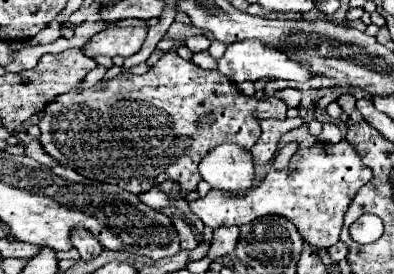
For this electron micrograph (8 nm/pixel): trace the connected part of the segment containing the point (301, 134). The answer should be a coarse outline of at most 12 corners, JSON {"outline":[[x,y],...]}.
{"outline":[[308,126],[286,132],[280,144],[298,140],[300,148],[310,148],[318,140],[308,132]]}

